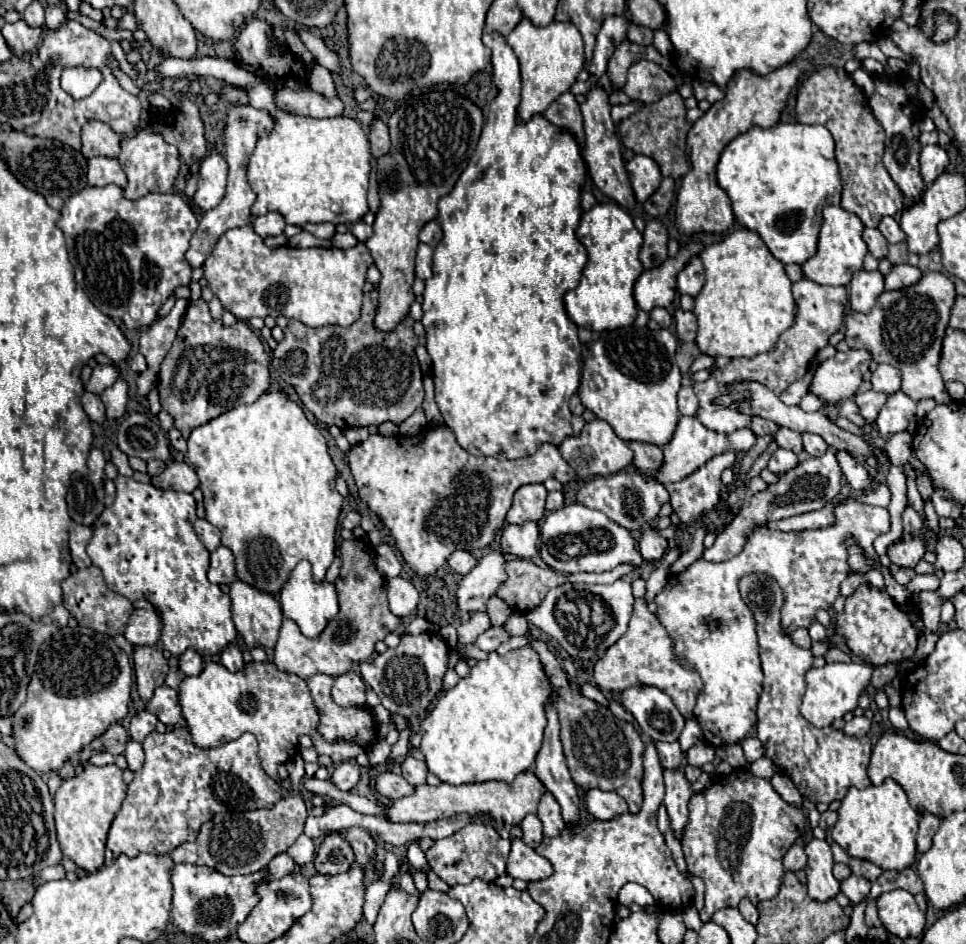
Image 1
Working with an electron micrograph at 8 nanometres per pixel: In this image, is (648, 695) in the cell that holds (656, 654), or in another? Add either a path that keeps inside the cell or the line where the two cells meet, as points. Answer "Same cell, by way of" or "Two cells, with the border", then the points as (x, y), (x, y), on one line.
Two cells, with the border (618, 695), (624, 692), (624, 690), (636, 686), (655, 686), (672, 699), (680, 714), (687, 719)

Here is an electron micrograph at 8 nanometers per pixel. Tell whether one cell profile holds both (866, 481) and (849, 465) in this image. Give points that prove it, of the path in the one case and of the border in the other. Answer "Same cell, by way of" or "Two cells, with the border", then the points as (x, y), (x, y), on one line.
Same cell, by way of (863, 482)

